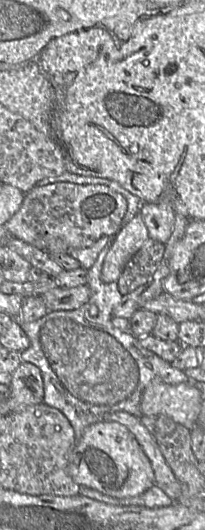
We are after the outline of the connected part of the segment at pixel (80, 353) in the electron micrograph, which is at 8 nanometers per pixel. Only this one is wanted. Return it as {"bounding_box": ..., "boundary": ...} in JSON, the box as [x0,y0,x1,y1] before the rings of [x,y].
{"bounding_box":[20,238,189,441],"boundary":[[[110,238],[88,270],[86,285],[91,296],[86,304],[71,311],[48,311],[42,318],[20,325],[30,341],[29,347],[20,353],[21,359],[41,370],[43,403],[60,410],[68,418],[77,441],[89,425],[102,421],[108,413],[125,411],[141,418],[141,398],[154,378],[171,385],[189,383],[184,371],[144,348],[140,339],[129,331],[123,332],[113,326],[113,309],[123,295],[116,282],[102,281],[101,271],[114,239]]]}

